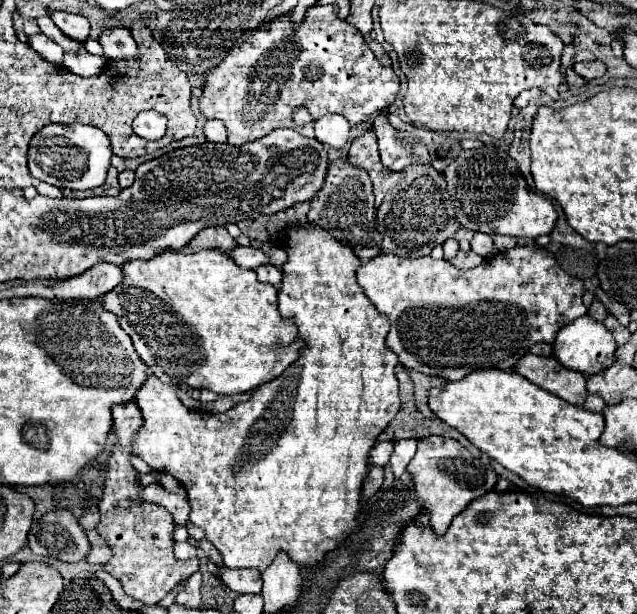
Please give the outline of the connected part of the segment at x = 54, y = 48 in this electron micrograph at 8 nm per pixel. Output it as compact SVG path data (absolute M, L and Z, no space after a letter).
M34 34L34 36L30 36L30 46L32 46L44 60L54 62L54 64L62 62L62 48L60 48L56 42L48 40L44 34Z

